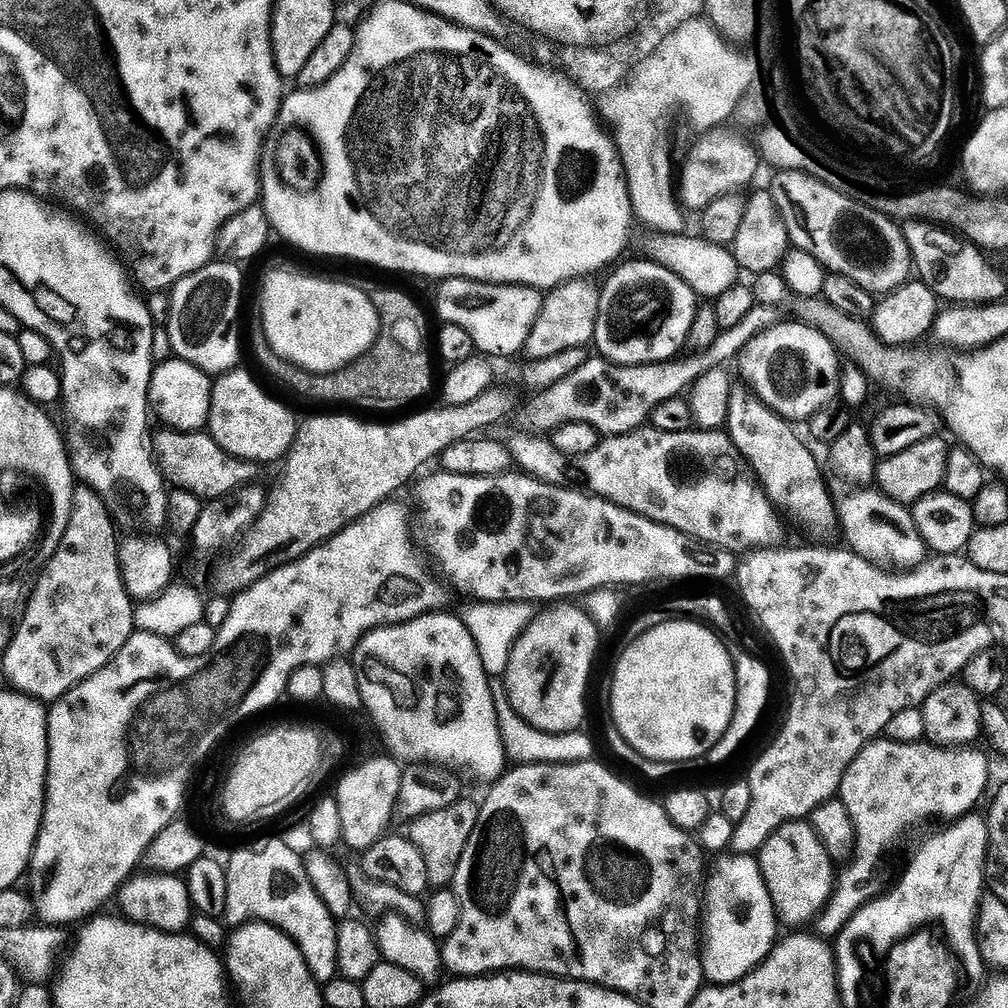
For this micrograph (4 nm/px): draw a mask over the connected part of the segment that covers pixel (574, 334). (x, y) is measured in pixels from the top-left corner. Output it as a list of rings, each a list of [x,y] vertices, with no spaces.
[[[588,278],[572,280],[569,284],[551,289],[543,297],[540,313],[530,330],[530,338],[526,338],[523,351],[525,357],[529,356],[529,361],[554,358],[554,354],[562,354],[562,350],[582,348],[595,341],[600,288],[592,282]]]

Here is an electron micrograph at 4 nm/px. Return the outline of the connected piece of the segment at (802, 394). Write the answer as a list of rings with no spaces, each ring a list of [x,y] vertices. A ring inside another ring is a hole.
[[[777,322],[759,333],[739,354],[738,363],[740,362],[740,372],[744,375],[745,382],[756,391],[753,392],[755,399],[765,404],[772,412],[776,412],[783,420],[807,422],[814,414],[818,414],[818,410],[827,408],[839,397],[842,360],[834,345],[818,330],[803,322],[791,323]]]

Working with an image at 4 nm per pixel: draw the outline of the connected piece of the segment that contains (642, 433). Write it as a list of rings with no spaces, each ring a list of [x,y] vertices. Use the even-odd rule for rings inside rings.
[[[645,426],[628,432],[624,436],[609,436],[601,439],[600,445],[590,454],[579,459],[563,456],[554,446],[551,438],[544,434],[527,434],[528,436],[516,436],[507,441],[507,446],[512,452],[515,467],[523,475],[532,476],[535,480],[541,480],[544,484],[572,486],[579,478],[593,497],[609,504],[616,504],[620,508],[627,508],[639,516],[643,516],[654,523],[663,524],[674,528],[695,540],[699,540],[715,548],[724,548],[735,554],[740,554],[747,544],[756,550],[764,550],[769,546],[780,543],[780,520],[778,512],[763,487],[752,488],[750,484],[746,488],[734,488],[734,482],[747,478],[750,468],[736,449],[736,444],[731,436],[724,430],[689,430],[682,433],[658,434],[656,428]],[[754,512],[766,512],[762,518]]]

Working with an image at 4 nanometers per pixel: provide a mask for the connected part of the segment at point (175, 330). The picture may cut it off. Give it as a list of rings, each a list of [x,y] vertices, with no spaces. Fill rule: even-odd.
[[[210,262],[206,267],[198,269],[194,274],[190,274],[186,278],[182,278],[171,289],[166,329],[168,331],[169,342],[172,344],[172,351],[175,359],[190,362],[209,374],[227,374],[239,365],[236,363],[240,360],[240,332],[236,329],[236,323],[240,320],[240,299],[244,296],[244,276],[240,273],[240,268],[241,265],[236,262]]]

